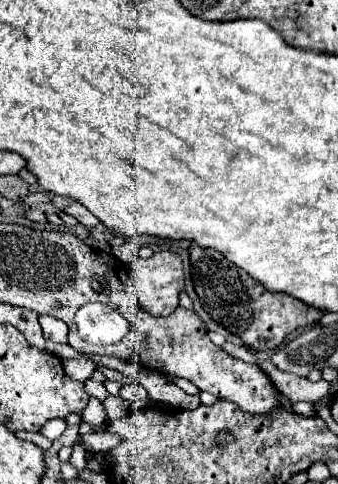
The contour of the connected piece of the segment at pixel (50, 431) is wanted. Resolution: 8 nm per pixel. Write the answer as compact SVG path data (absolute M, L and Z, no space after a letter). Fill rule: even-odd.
M55 418L49 420L49 423L41 429L41 433L43 433L45 437L59 437L59 435L65 431L65 427L67 427L67 423L65 423L64 419Z

